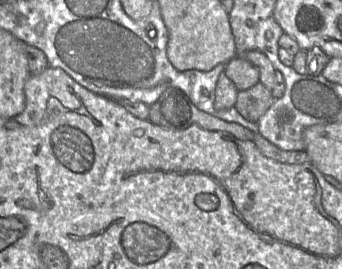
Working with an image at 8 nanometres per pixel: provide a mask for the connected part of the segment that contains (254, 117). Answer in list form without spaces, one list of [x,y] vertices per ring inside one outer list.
[[[258,82],[253,87],[238,92],[234,108],[244,119],[257,123],[274,100],[271,91]]]

